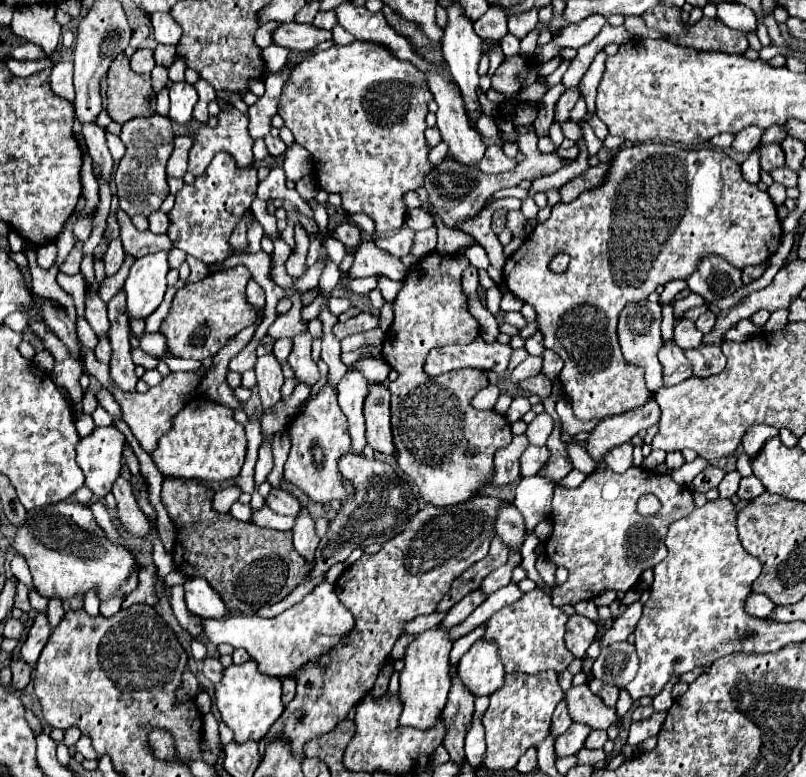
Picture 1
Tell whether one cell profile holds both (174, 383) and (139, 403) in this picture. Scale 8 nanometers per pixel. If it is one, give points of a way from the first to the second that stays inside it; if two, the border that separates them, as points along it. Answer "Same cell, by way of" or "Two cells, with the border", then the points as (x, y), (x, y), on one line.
Same cell, by way of (153, 408)

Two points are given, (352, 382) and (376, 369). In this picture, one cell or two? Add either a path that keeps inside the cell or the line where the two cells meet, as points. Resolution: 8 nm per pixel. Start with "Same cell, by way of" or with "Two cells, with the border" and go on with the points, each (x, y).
Two cells, with the border (348, 371), (357, 371), (358, 373), (361, 373), (362, 377), (365, 377), (368, 380), (368, 383), (370, 383)

